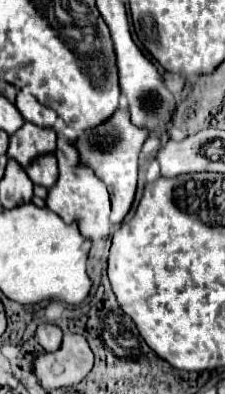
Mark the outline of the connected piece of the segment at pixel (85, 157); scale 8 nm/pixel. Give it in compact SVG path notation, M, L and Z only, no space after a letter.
M120 105L110 119L102 121L94 129L86 129L74 141L74 147L78 149L78 155L80 155L80 165L90 167L94 171L94 175L98 179L102 179L108 187L108 193L110 193L110 199L112 199L110 221L114 225L122 223L122 219L126 217L126 213L128 213L128 209L134 201L136 175L138 175L136 173L138 171L138 155L140 155L140 149L142 149L144 141L148 139L148 135L150 135L150 131L146 127L136 127L130 121L128 107Z

